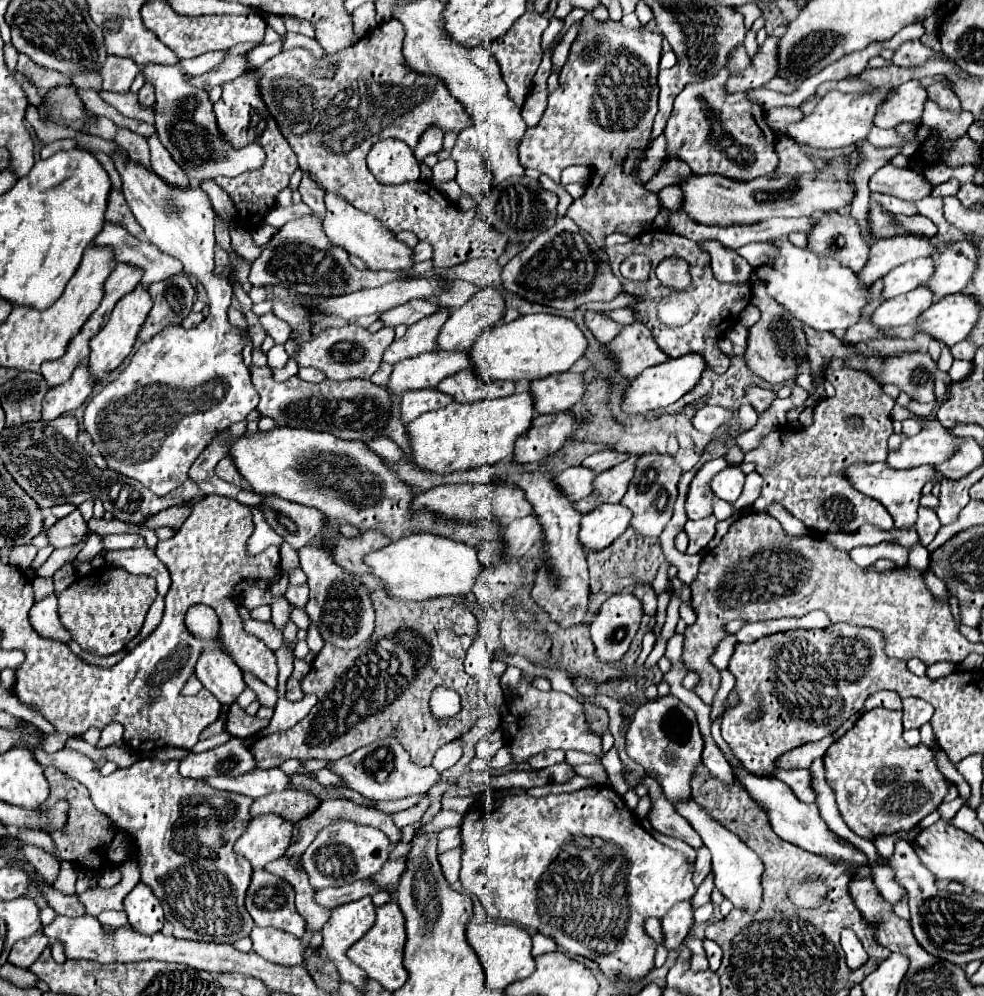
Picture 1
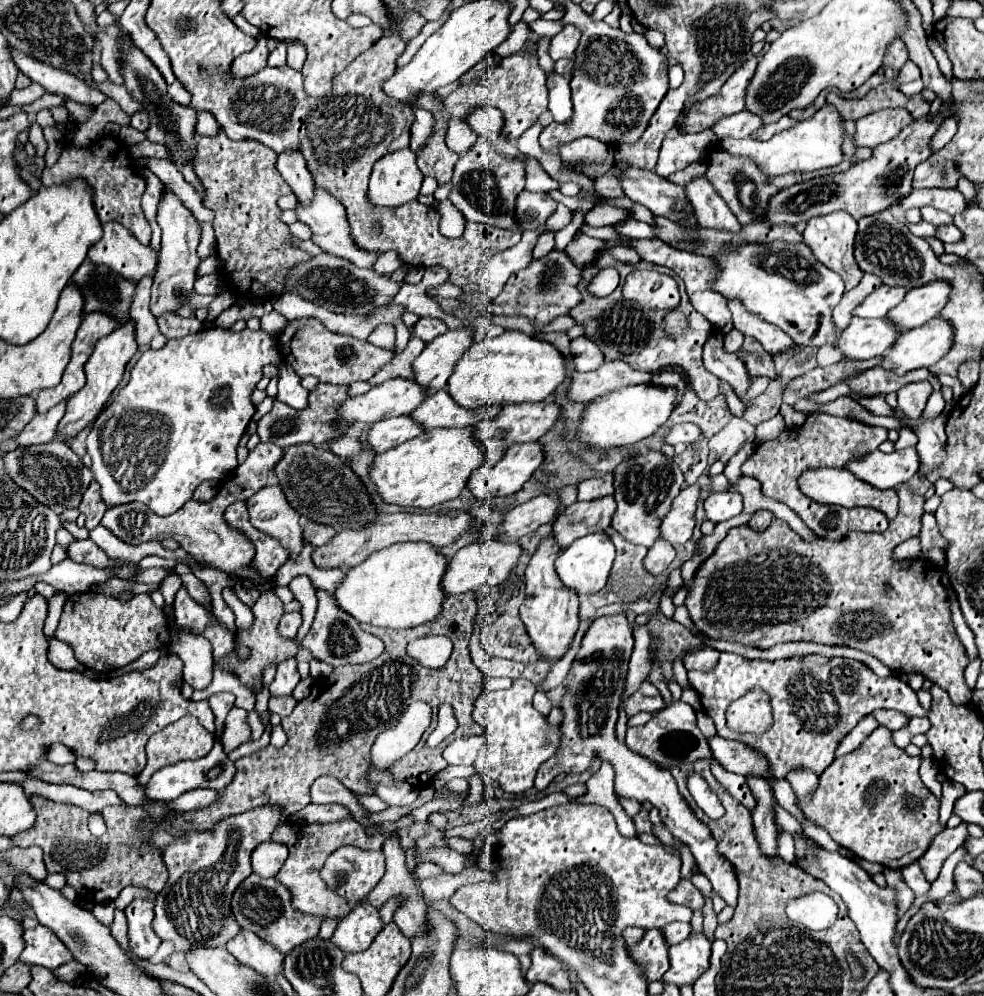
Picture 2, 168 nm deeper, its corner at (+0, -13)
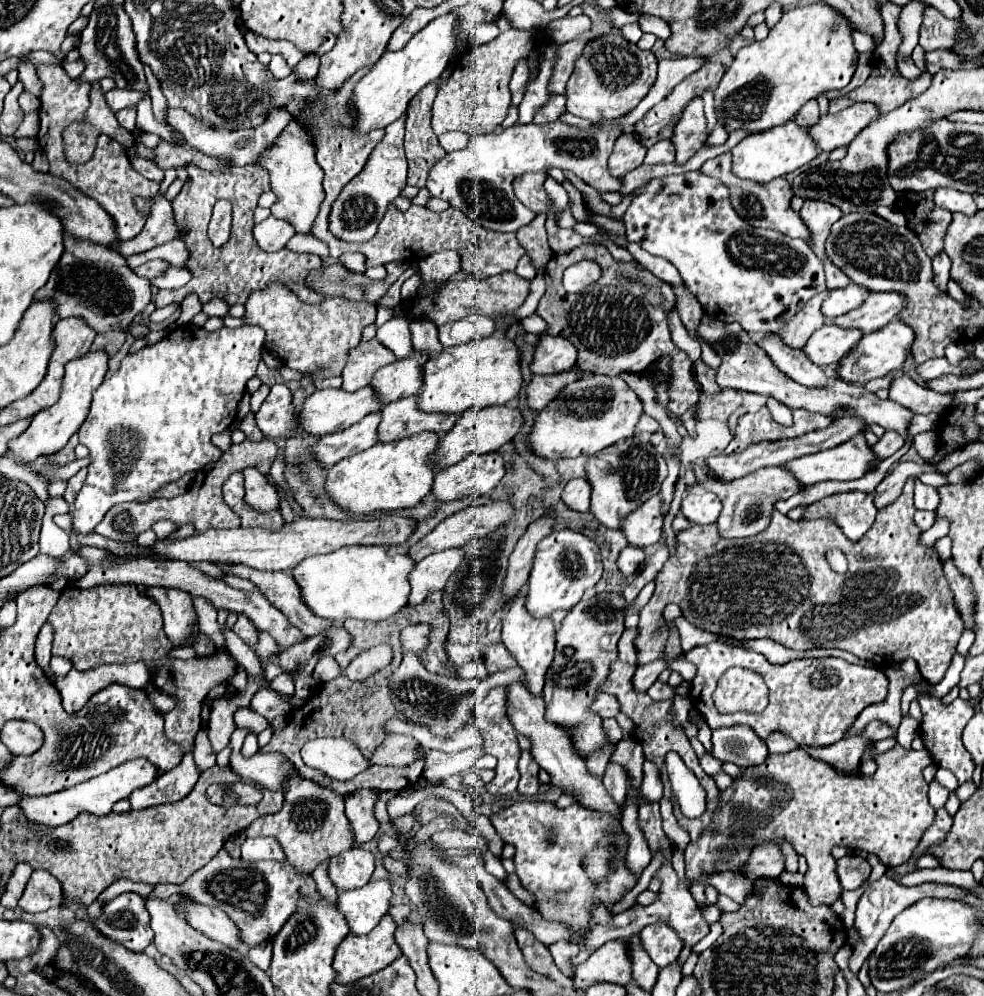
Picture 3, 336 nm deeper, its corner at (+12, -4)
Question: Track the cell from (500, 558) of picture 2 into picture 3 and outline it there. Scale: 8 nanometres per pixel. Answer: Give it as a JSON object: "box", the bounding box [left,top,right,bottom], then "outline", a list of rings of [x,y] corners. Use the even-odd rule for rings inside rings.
{"box":[408,549,464,605],"outline":[[[446,549],[418,561],[408,575],[408,581],[412,585],[408,605],[418,605],[426,599],[426,595],[440,591],[456,567],[462,565],[464,557],[464,549]]]}

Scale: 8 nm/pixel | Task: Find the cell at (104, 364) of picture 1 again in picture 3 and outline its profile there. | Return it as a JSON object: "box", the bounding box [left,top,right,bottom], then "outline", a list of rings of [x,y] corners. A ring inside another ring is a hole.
{"box":[8,351,108,465],"outline":[[[92,351],[92,353],[84,355],[82,359],[74,359],[66,365],[66,373],[64,373],[62,389],[60,389],[60,399],[52,407],[48,407],[46,411],[38,413],[30,421],[30,427],[20,437],[16,437],[8,443],[8,451],[14,455],[18,465],[32,465],[38,457],[44,457],[44,455],[50,457],[50,455],[58,453],[68,443],[68,439],[84,423],[90,403],[92,403],[92,393],[102,383],[106,371],[108,371],[108,357],[104,351]]]}

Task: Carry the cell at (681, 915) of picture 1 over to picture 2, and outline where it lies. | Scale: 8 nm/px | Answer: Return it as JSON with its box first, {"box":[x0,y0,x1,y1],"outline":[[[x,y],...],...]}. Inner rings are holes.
{"box":[628,928,670,980],"outline":[[[652,928],[646,930],[644,938],[640,944],[628,946],[630,954],[634,960],[638,960],[646,968],[648,980],[662,980],[664,972],[670,968],[670,958],[668,958],[668,942],[662,930]]]}

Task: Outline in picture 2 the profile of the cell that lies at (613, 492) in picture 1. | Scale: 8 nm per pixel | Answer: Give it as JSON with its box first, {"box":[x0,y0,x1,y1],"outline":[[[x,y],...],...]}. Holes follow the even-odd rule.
{"box":[552,494,616,550],"outline":[[[612,494],[590,502],[578,500],[562,510],[562,516],[558,516],[558,520],[552,526],[552,534],[558,546],[564,550],[580,536],[606,530],[612,522],[614,512],[616,512],[616,500]]]}

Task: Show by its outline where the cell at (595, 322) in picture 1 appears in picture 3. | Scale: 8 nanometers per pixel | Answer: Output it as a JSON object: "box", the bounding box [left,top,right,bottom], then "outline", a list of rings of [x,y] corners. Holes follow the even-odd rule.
{"box":[530,337,578,375],"outline":[[[544,337],[538,341],[530,371],[534,375],[556,375],[572,369],[578,351],[568,339],[562,337]]]}

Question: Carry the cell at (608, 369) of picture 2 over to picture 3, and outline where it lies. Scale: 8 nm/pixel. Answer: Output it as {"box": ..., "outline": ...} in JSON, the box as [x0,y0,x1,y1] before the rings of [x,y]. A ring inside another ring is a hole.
{"box":[524,369,586,411],"outline":[[[570,369],[570,371],[566,371],[562,375],[554,375],[554,377],[552,375],[548,375],[548,377],[546,375],[542,375],[542,377],[534,375],[524,389],[528,409],[540,411],[542,407],[546,407],[546,403],[550,403],[550,399],[554,399],[554,395],[558,395],[558,391],[562,391],[562,387],[566,383],[570,383],[572,379],[578,379],[582,375],[586,375],[586,373],[576,371],[576,369]]]}

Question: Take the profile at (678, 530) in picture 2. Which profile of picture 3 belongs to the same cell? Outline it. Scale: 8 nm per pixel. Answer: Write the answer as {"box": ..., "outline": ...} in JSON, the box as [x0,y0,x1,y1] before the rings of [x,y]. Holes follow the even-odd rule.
{"box":[620,495,664,549],"outline":[[[660,495],[650,497],[636,511],[632,511],[620,521],[620,531],[624,533],[628,545],[644,549],[660,541],[664,525],[664,519],[660,515],[660,505],[662,505]]]}

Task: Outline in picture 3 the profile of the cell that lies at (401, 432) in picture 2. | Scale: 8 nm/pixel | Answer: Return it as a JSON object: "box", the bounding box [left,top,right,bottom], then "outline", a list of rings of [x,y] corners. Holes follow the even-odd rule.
{"box":[310,411,382,469],"outline":[[[376,411],[376,413],[366,415],[360,423],[356,423],[344,431],[338,431],[334,435],[324,435],[310,447],[312,457],[324,469],[328,469],[348,455],[366,451],[368,447],[376,445],[376,429],[378,429],[380,417],[382,417],[382,413]]]}

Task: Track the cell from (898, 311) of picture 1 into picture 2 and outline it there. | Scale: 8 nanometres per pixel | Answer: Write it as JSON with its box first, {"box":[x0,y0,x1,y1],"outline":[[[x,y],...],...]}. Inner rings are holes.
{"box":[838,318,900,360],"outline":[[[852,318],[850,326],[838,338],[838,348],[850,360],[868,360],[886,354],[900,334],[898,326],[888,318]]]}

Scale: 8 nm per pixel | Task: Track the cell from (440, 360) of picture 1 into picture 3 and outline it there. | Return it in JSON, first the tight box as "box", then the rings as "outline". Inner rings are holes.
{"box":[298,387,378,437],"outline":[[[362,387],[354,393],[348,393],[348,391],[342,391],[342,389],[316,389],[312,395],[308,395],[304,399],[298,417],[300,417],[302,429],[308,435],[322,437],[322,435],[328,435],[328,433],[344,431],[344,429],[352,427],[362,417],[366,417],[368,413],[374,413],[374,411],[378,411],[378,407],[374,407],[374,399],[370,399],[370,391],[366,391],[366,387]]]}

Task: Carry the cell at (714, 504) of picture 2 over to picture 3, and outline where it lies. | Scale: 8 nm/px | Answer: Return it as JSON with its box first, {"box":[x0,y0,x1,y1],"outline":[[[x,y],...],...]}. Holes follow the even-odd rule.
{"box":[682,493,722,525],"outline":[[[688,493],[682,499],[682,515],[692,525],[710,525],[718,519],[722,503],[718,503],[714,493]]]}

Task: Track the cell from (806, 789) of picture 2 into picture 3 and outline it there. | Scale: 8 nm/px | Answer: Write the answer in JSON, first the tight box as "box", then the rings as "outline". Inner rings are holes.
{"box":[766,733,798,753],"outline":[[[772,733],[768,739],[766,739],[766,745],[770,749],[770,753],[788,753],[790,749],[796,749],[798,745],[794,743],[794,739],[790,739],[788,735],[782,735],[782,733]]]}

